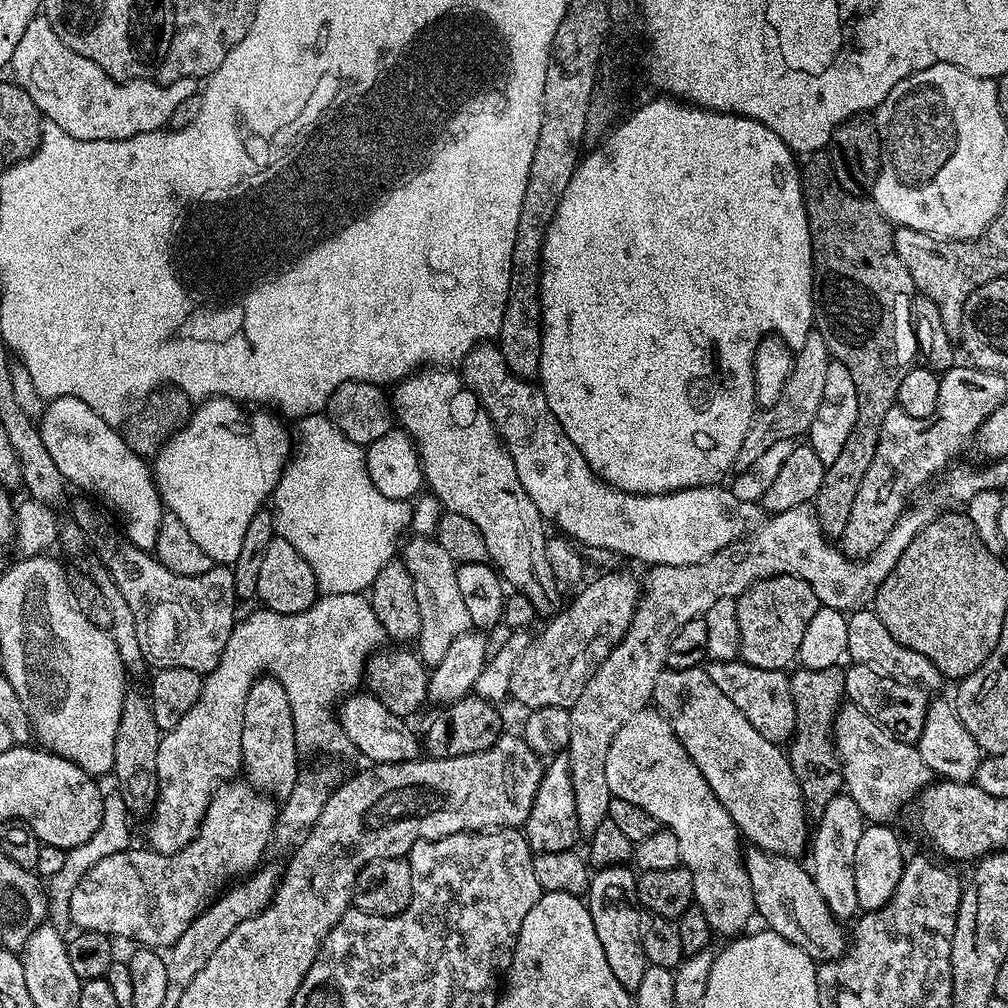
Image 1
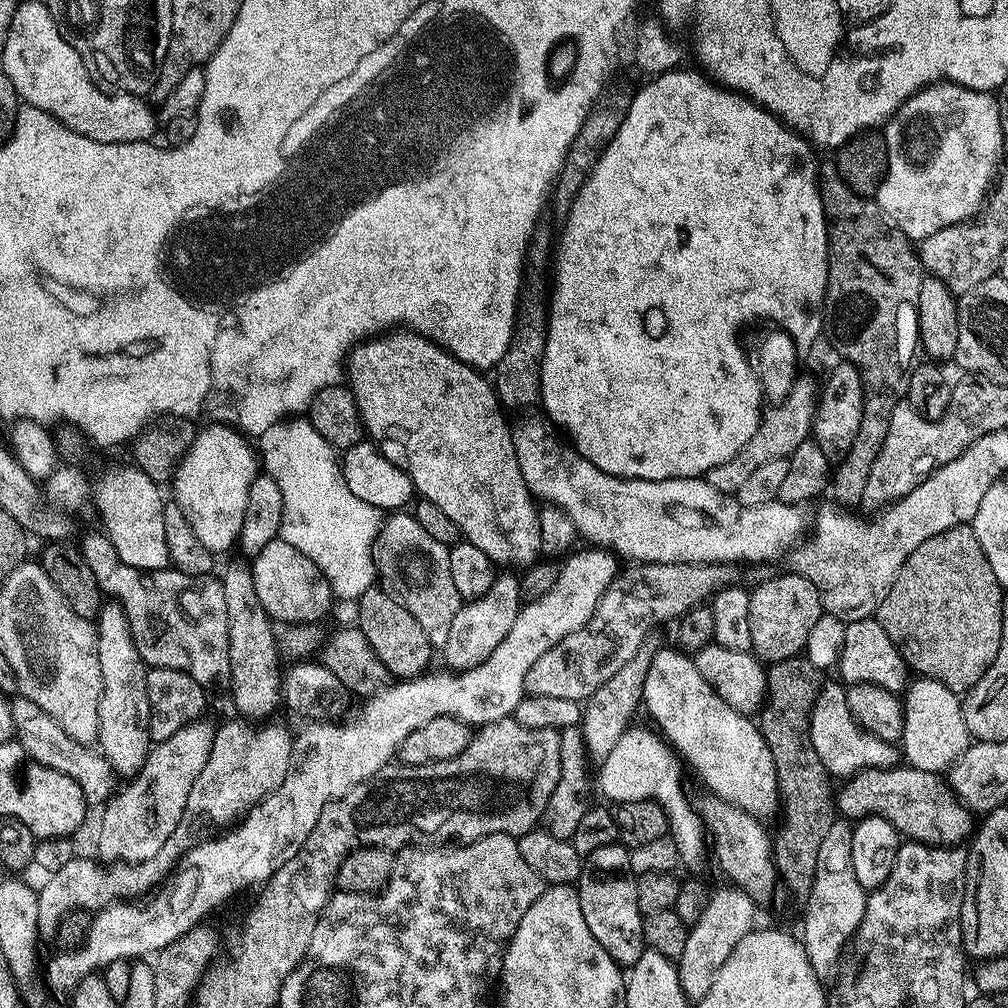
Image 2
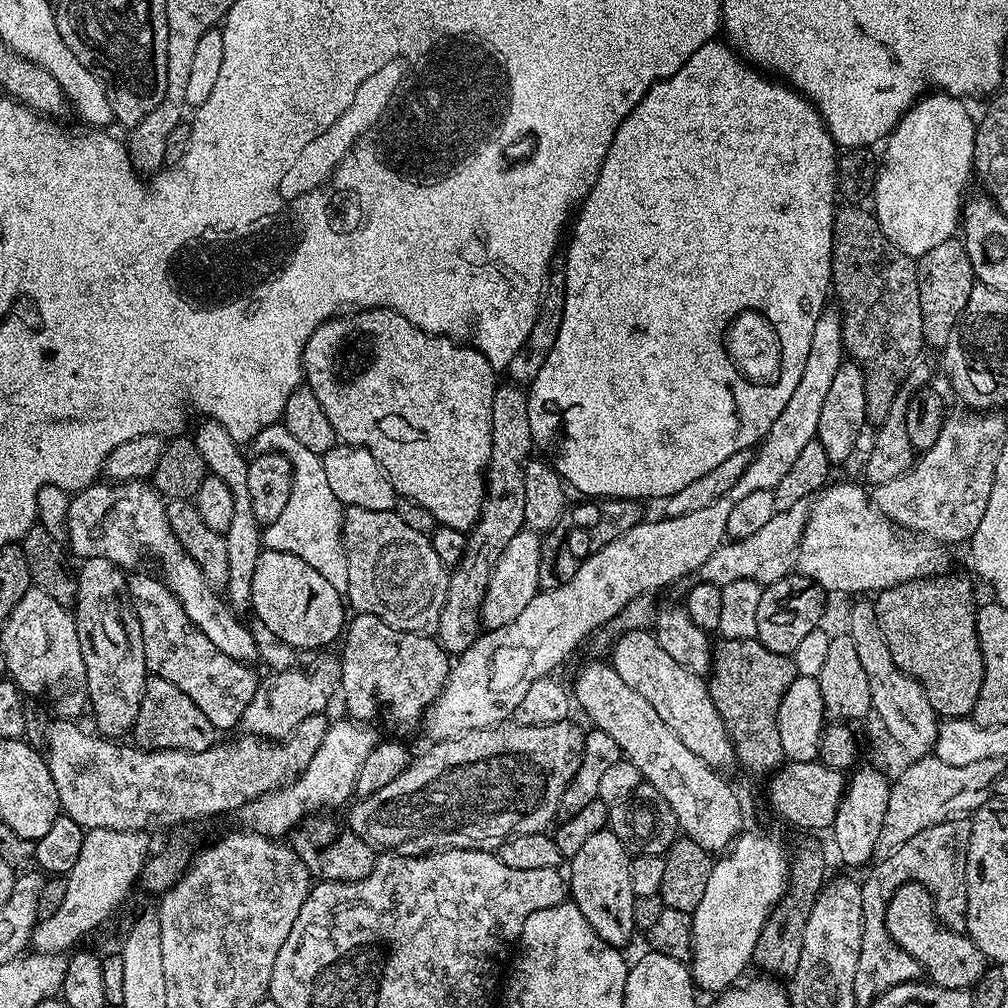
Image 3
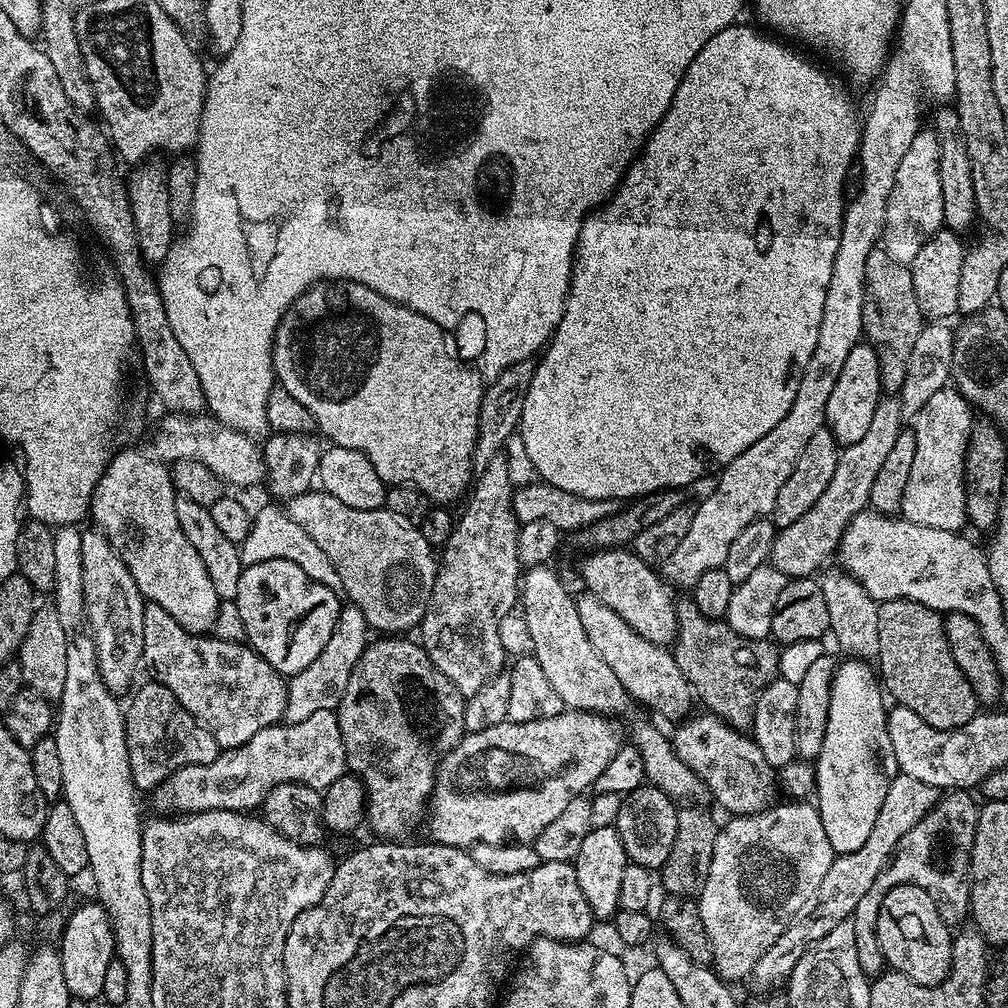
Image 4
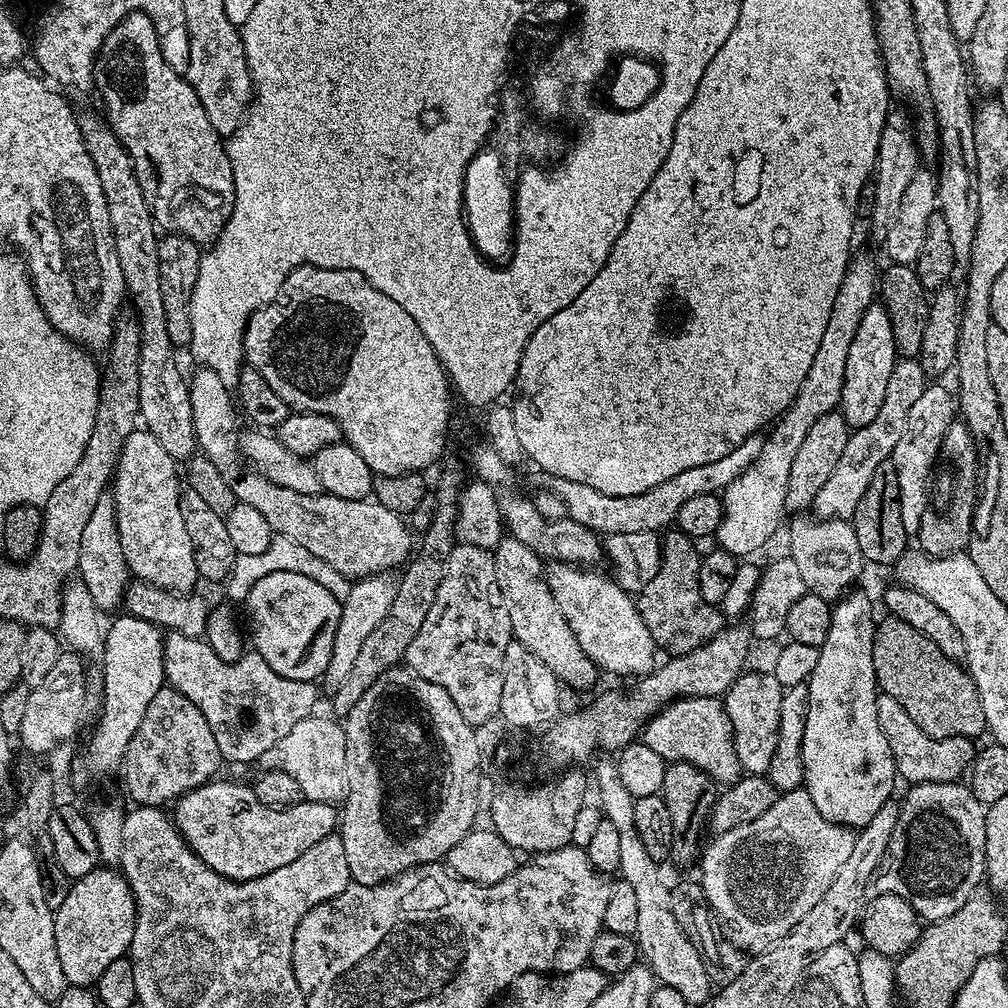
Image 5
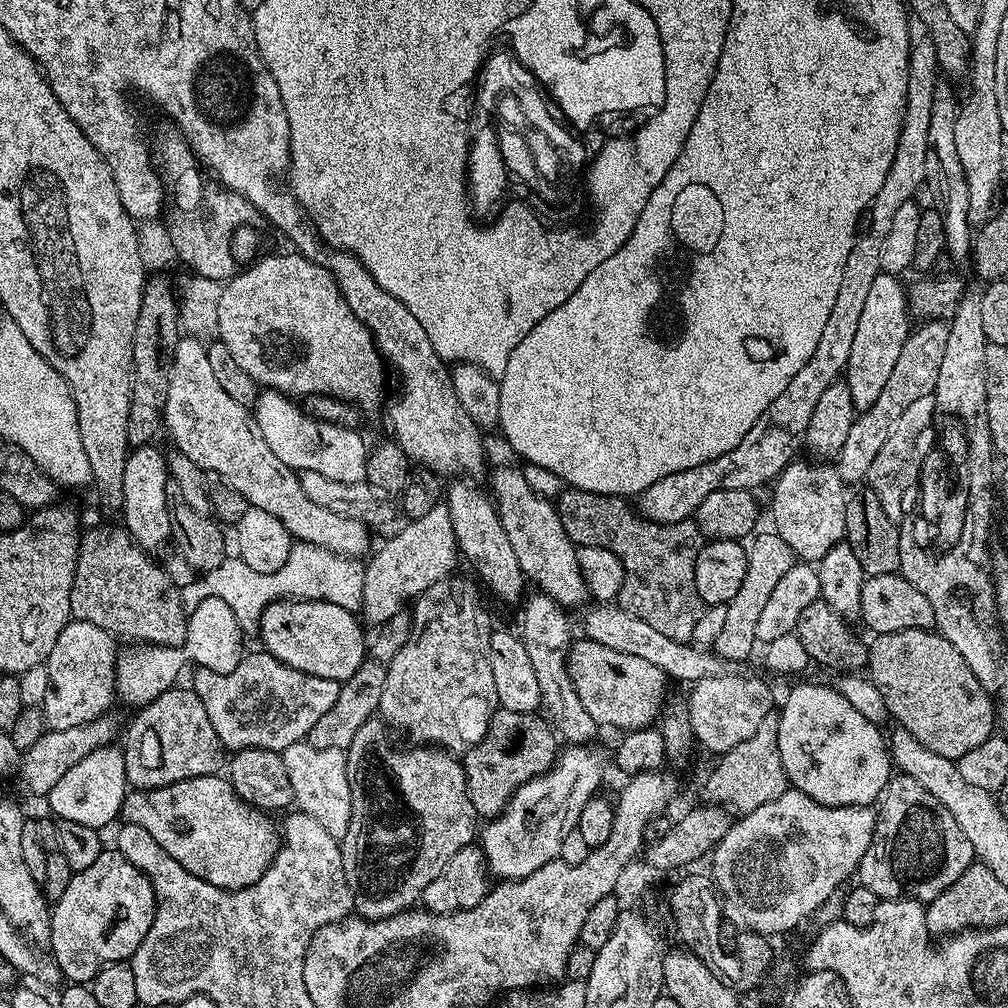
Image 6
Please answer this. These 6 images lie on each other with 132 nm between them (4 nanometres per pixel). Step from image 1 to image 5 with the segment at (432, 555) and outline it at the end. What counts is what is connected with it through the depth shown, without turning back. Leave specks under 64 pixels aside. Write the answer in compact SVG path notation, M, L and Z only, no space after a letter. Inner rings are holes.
M255 470L235 477L232 489L239 503L261 512L273 533L298 541L310 554L318 554L322 562L330 562L343 576L363 578L391 573L391 568L399 569L413 551L414 536L405 517L381 504L327 494L298 494L298 490L286 490Z

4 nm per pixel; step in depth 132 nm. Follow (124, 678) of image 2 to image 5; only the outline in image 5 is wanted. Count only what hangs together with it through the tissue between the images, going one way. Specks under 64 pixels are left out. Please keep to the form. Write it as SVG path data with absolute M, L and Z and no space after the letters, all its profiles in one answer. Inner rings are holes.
M105 491L102 498L94 505L90 513L90 522L82 533L82 550L80 551L79 579L83 580L86 590L90 590L94 602L101 613L115 613L124 603L124 594L130 583L128 563L122 554L122 542L116 525L116 507L111 491Z

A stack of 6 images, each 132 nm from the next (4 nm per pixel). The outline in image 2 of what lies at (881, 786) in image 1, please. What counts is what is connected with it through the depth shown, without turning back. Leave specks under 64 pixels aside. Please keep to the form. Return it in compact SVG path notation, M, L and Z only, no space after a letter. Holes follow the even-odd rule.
M825 679L821 683L812 712L808 715L808 747L812 748L824 769L833 777L850 778L863 768L887 768L895 765L898 760L897 749L895 752L892 749L895 747L889 741L880 740L860 728L850 714L845 685L840 685L841 681L836 680Z

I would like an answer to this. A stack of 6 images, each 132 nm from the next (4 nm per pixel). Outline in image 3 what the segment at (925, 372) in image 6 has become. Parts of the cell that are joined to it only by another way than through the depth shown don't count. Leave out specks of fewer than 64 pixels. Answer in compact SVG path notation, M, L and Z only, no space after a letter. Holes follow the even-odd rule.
M808 500L794 502L794 506L772 516L770 522L766 522L766 526L758 530L758 534L750 534L750 538L745 540L729 539L721 544L718 550L714 550L710 558L706 558L706 562L698 573L699 579L705 584L725 588L730 586L730 582L742 582L743 580L767 586L793 575L796 568L796 555L800 549L809 511Z

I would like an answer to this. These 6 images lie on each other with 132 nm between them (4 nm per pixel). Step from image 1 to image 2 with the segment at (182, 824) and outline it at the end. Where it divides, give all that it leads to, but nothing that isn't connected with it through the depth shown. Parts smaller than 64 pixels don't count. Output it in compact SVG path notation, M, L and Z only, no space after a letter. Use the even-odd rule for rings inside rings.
M204 723L188 724L182 730L178 730L178 734L153 743L140 771L128 780L130 782L125 788L123 785L119 791L108 797L102 808L104 813L100 816L100 833L96 836L96 848L100 851L101 861L120 860L116 862L135 866L155 861L159 857L156 855L163 850L164 843L175 834L176 827L179 826L180 819L184 816L184 811L187 808L189 811L190 797L193 795L192 783L194 778L198 778L198 774L202 774L202 766L206 766L208 761L214 728L213 725Z

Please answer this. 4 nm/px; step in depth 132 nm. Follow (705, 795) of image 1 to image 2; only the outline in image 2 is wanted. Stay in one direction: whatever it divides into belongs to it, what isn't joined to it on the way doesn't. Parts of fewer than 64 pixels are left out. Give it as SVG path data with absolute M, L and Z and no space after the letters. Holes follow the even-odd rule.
M629 727L614 746L614 750L610 750L610 754L603 757L601 764L604 765L598 768L598 792L599 795L601 792L606 799L612 800L608 802L616 804L639 800L658 801L668 816L668 830L678 846L680 859L687 862L706 852L706 834L697 811L693 805L691 808L684 801L684 790L676 774L676 764L668 757L669 749L657 740L642 728Z

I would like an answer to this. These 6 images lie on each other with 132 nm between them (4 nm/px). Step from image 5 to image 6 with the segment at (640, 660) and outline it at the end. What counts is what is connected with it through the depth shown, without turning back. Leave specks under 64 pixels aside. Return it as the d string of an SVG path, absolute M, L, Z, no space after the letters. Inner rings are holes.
M503 434L484 436L484 459L489 469L496 468L488 476L492 483L490 495L502 522L502 530L506 530L506 538L510 538L510 547L518 558L518 566L525 577L529 581L534 580L535 587L555 604L565 610L578 607L584 599L589 599L588 583L580 573L577 545L564 533L555 503L534 494L534 490L530 490L530 485L526 483L523 471L519 467L511 468L512 463L517 463L518 457Z

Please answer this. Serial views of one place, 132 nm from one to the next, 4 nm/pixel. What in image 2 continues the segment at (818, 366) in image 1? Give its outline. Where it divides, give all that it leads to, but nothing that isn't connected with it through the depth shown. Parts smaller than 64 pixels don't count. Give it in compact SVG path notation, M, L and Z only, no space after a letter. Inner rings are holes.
M798 378L792 383L792 389L788 391L786 399L773 403L760 418L758 430L754 430L750 442L730 458L730 462L722 462L722 466L714 466L714 470L706 473L706 479L714 490L734 494L742 490L742 482L758 470L758 466L766 466L766 462L775 460L787 460L798 446L802 446L804 440L809 439L812 431L812 420L816 416L814 405L814 388L805 378Z

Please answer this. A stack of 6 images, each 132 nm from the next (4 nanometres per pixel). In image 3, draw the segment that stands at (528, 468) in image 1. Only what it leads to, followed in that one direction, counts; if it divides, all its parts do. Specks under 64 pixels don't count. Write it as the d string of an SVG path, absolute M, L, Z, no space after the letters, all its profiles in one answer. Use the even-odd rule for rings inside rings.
M834 484L825 487L811 505L800 549L796 555L796 568L799 575L810 578L815 584L821 584L828 594L832 592L879 594L902 582L926 580L930 576L939 576L949 571L949 549L945 545L935 540L917 538L913 533L898 528L893 520L887 520L876 509L869 493L863 492L858 485Z

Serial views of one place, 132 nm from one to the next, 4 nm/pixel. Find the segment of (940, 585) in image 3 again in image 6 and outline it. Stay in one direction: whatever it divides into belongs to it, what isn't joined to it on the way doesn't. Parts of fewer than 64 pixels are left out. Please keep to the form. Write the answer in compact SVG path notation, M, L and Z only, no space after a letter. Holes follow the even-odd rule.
M919 628L918 630L894 630L882 632L876 641L868 644L867 675L871 682L881 691L885 700L887 715L896 719L899 727L905 728L926 750L942 754L942 758L958 761L962 754L975 750L986 738L994 735L998 728L998 712L994 707L993 697L974 678L974 670L966 666L966 658L946 642L946 638L935 630Z

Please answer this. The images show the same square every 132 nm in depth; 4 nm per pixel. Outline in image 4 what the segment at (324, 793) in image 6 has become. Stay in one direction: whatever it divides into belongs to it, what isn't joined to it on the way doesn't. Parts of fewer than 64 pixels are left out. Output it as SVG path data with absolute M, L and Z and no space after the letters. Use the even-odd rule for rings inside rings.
M318 710L314 714L310 714L310 718L305 718L303 722L294 722L293 724L271 724L266 730L258 730L258 734L254 734L254 738L250 738L250 742L246 742L237 748L226 748L221 751L220 755L214 758L214 762L206 762L198 766L182 766L182 770L178 770L174 774L170 774L167 780L155 789L156 804L161 808L164 814L191 814L194 812L209 812L210 810L226 810L227 812L243 813L245 810L256 810L261 807L266 798L266 794L270 794L270 790L274 790L274 786L282 786L283 784L305 784L307 788L317 790L326 790L339 777L345 775L348 766L346 758L346 750L342 742L342 730L338 726L338 718L335 711L327 712L326 710Z

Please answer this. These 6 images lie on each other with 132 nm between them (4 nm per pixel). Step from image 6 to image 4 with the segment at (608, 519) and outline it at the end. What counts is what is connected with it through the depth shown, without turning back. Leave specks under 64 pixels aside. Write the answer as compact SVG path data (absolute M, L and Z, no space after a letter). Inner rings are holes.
M691 598L676 600L676 617L678 630L674 641L674 655L678 662L678 670L688 679L697 701L705 704L711 715L719 716L725 724L737 730L751 729L754 710L762 690L771 680L777 679L780 671L780 654L777 645L771 639L751 640L742 638L730 630L724 620L711 620L698 610L698 606Z

